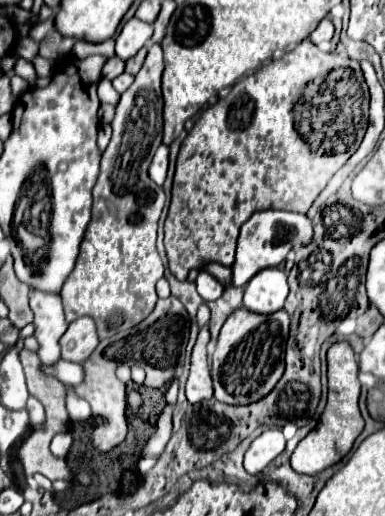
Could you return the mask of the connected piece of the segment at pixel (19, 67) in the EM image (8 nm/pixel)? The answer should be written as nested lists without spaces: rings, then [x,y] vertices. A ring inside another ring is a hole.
[[[18,59],[18,63],[16,63],[16,75],[20,75],[22,79],[26,79],[30,83],[30,87],[36,87],[38,73],[36,73],[36,69],[34,69],[32,63],[28,63],[24,59]]]

